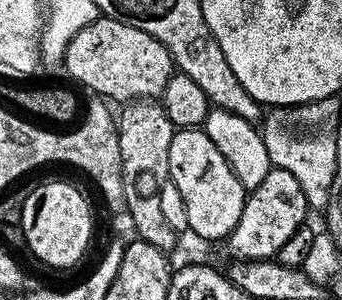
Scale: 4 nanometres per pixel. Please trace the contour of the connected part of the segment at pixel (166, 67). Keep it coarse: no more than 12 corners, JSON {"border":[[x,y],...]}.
{"border":[[97,17],[65,71],[106,100],[153,101],[175,74],[151,33]]}

